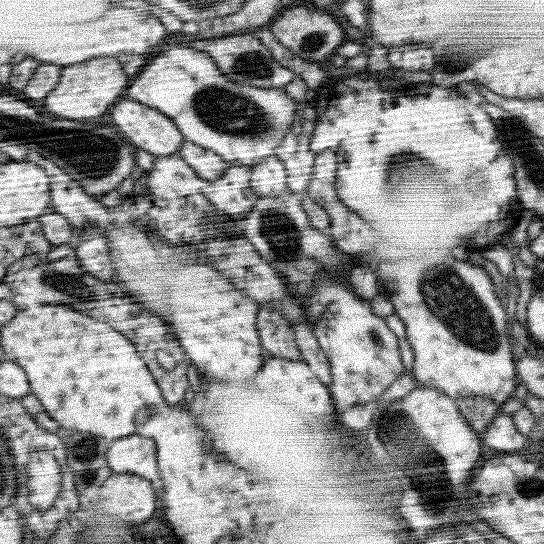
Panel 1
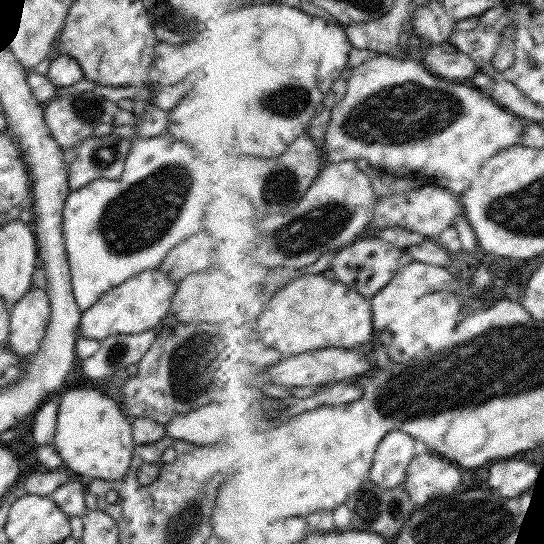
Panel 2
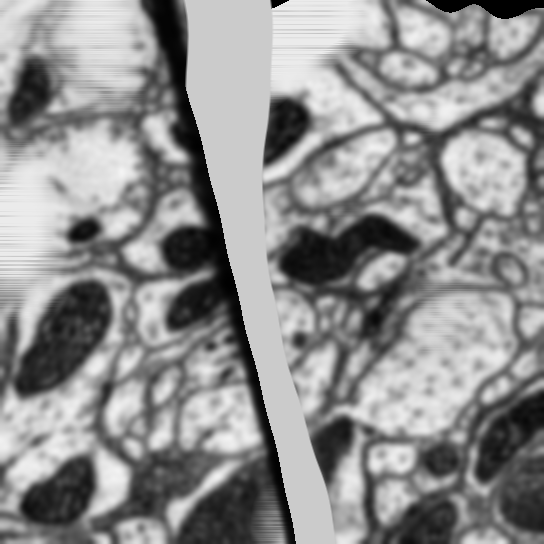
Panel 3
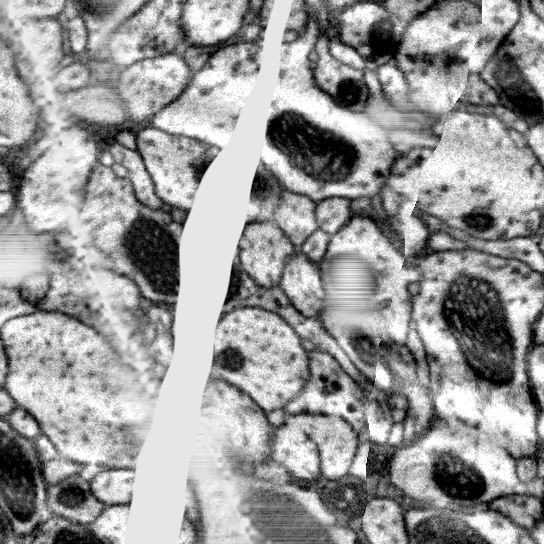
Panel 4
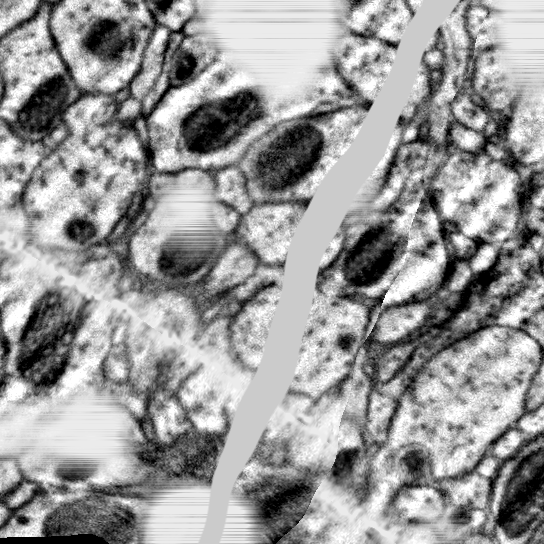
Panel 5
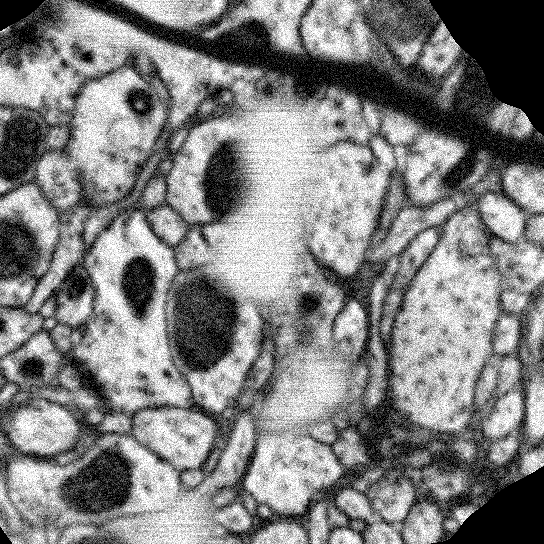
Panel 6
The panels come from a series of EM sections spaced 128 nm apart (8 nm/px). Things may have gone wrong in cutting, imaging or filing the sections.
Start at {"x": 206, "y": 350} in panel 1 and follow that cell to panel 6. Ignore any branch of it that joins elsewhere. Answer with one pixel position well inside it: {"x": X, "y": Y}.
{"x": 343, "y": 190}

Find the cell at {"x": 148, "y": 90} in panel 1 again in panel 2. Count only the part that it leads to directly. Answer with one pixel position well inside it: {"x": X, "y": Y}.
{"x": 113, "y": 228}

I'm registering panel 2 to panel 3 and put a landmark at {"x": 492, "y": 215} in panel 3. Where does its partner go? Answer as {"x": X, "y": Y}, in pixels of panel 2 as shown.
{"x": 132, "y": 449}

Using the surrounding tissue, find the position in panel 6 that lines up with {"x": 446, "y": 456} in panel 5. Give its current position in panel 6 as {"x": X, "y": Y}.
{"x": 485, "y": 283}

